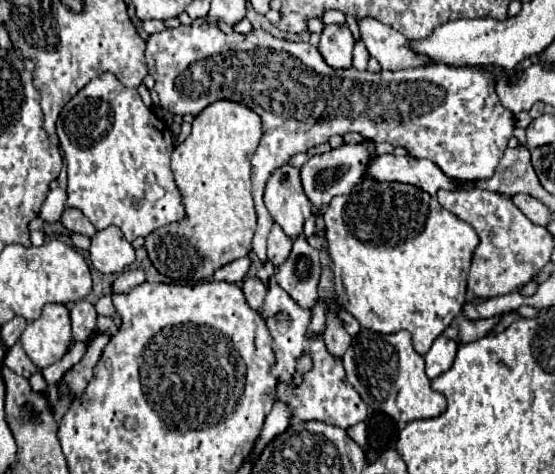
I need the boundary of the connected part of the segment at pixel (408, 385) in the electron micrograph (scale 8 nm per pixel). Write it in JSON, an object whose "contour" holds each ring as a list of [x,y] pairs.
{"contour":[[[361,330],[343,354],[343,366],[347,370],[347,380],[357,388],[369,408],[389,414],[399,424],[435,418],[447,408],[445,396],[431,390],[429,378],[425,376],[425,360],[413,350],[411,334],[407,330],[395,334]]]}

